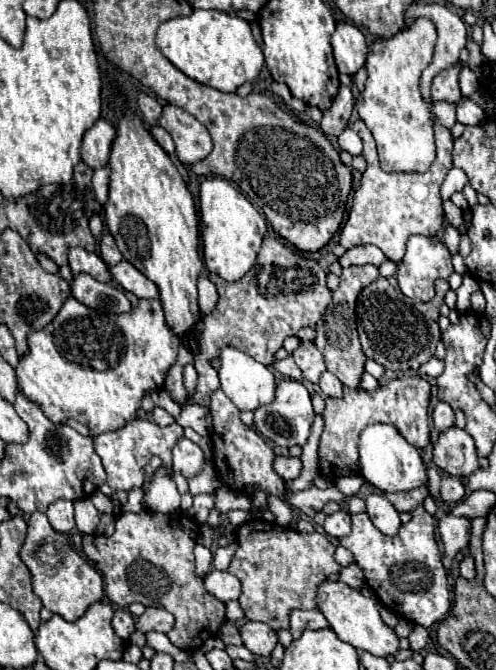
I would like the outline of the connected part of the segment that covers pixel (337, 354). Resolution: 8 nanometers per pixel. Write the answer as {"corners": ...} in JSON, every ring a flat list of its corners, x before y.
{"corners":[[363,265,363,267,347,267,341,273,341,285,339,289,333,293,333,301,327,307,327,311,323,313,323,317,317,323,317,337,315,337,315,345,317,349,323,353,325,357,325,365,327,369,339,377,339,381,347,387,357,389,359,387,359,377,363,373,363,363,365,363,365,355,361,351,359,345,359,335,357,335,357,327,355,327,355,301,357,295,363,287,367,287,369,283,373,283,379,277,379,267,375,265]]}

